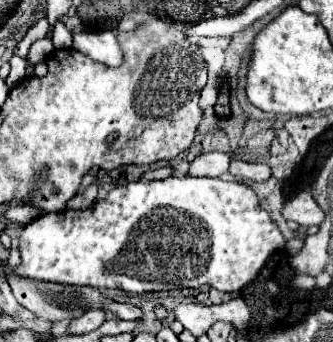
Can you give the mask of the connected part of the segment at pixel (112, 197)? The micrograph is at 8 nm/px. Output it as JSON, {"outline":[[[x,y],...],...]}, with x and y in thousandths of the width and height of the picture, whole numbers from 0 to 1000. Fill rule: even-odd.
{"outline":[[[562,509],[345,544],[315,585],[255,614],[183,614],[93,643],[63,684],[69,772],[57,778],[57,801],[189,830],[369,842],[411,865],[429,854],[610,836],[664,854],[718,854],[766,819],[814,737],[853,725],[856,713],[844,673],[814,649],[814,632],[748,544],[706,526],[586,520]]]}

